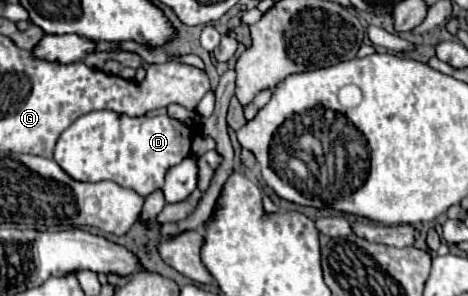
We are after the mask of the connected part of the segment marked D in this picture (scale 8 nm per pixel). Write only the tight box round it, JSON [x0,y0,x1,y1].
[53,111,195,197]

